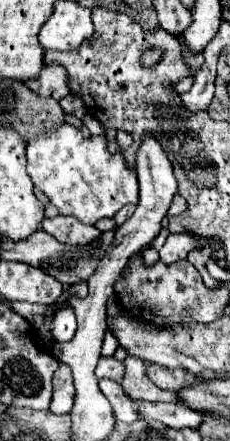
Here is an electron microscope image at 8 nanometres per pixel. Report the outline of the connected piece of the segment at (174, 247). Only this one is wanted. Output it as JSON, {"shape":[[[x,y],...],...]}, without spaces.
{"shape":[[[170,233],[164,247],[160,249],[160,261],[162,263],[176,263],[180,259],[186,259],[186,255],[196,247],[196,241],[184,233]]]}

